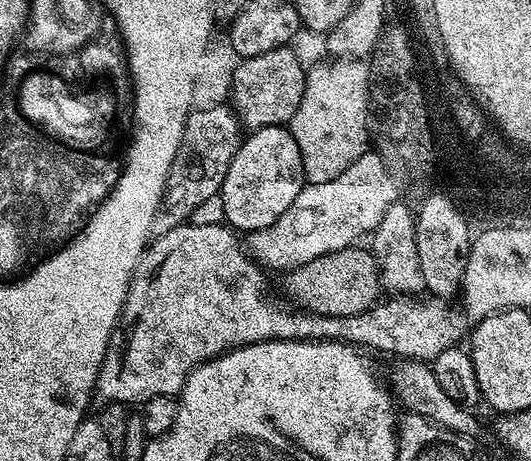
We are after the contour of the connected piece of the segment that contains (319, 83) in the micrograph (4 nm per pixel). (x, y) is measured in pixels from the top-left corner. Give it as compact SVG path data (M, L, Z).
M326 59L305 75L303 97L299 99L299 109L291 122L291 132L295 143L299 143L299 155L303 159L303 171L308 183L327 183L335 175L343 175L355 159L359 159L371 145L368 127L368 69L361 59Z

